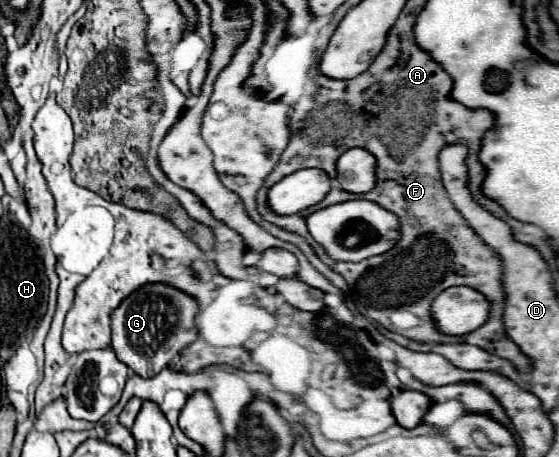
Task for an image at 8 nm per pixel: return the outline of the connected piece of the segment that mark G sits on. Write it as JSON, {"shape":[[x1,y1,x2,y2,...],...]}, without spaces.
{"shape":[[155,282,141,286,135,294,123,298,123,302,111,312,111,348,133,372,151,378,199,336,195,330,197,308,199,304,191,294,183,294,183,290,171,284]]}

